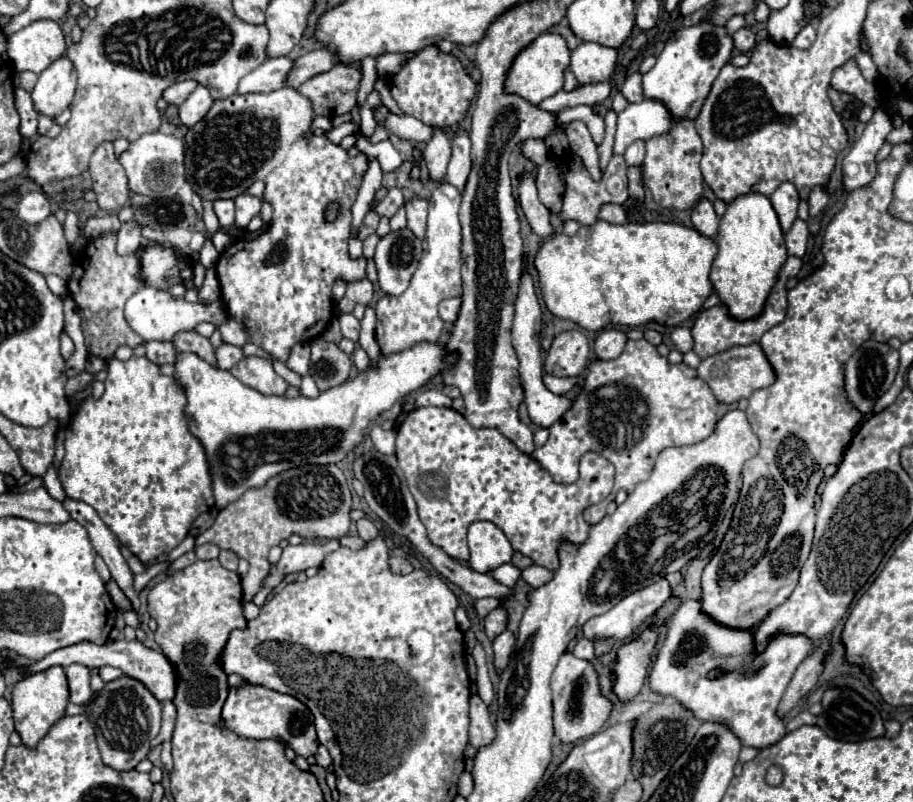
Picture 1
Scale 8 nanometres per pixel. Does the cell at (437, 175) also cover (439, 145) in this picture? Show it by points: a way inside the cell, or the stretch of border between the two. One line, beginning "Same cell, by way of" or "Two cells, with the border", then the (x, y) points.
Same cell, by way of (442, 159)

